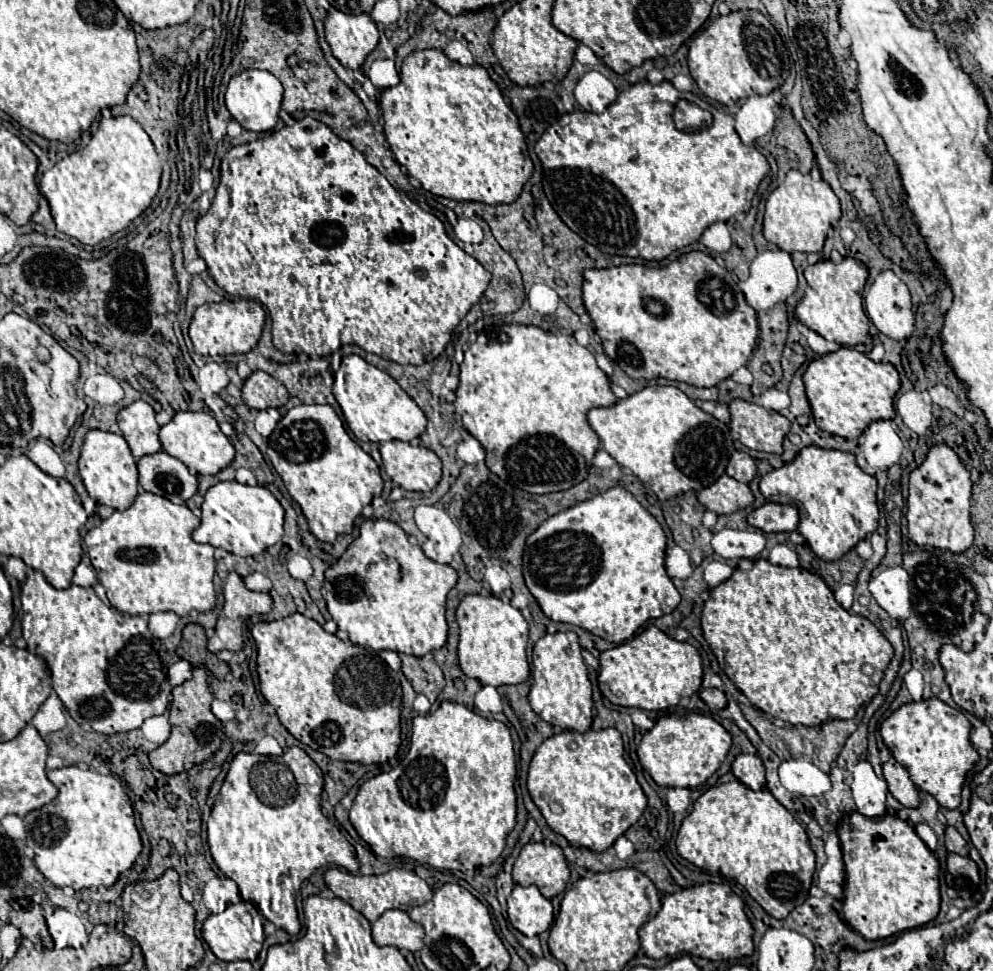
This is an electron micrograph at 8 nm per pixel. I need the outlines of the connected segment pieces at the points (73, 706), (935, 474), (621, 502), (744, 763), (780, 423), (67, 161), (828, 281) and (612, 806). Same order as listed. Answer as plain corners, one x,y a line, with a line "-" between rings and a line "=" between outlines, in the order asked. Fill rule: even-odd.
38,570
28,574
28,580
21,587
20,599
24,610
22,636
28,644
28,652
46,662
54,692
80,726
88,726
102,734
116,734
136,730
146,718
164,714
172,690
168,684
168,660
160,658
158,640
150,634
146,618
122,614
116,608
102,604
92,588
72,584
66,590
56,590
=
932,444
924,462
910,472
908,484
908,530
910,540
920,546
936,546
950,552
964,552
974,538
970,524
972,480
958,452
948,444
=
622,486
566,508
546,518
528,538
524,548
524,580
542,612
556,622
568,622
612,644
630,640
652,618
670,614
680,604
680,594
664,568
666,534
656,518
=
740,754
732,764
732,772
738,782
748,786
750,790
762,790
764,786
764,764
754,754
=
730,402
730,436
750,450
782,454
782,440
790,430
790,420
756,402
=
130,116
102,118
90,144
46,170
40,190
50,204
56,228
82,244
98,244
124,230
152,202
160,186
162,164
142,126
=
844,258
840,264
820,260
804,270
808,288
796,306
796,318
822,338
840,346
858,346
868,340
870,320
862,308
862,292
868,278
868,268
856,258
=
616,728
560,732
546,738
534,752
528,792
548,826
572,846
604,852
642,816
648,800
622,754
624,746
-
552,802
562,806
560,814
558,808
550,806

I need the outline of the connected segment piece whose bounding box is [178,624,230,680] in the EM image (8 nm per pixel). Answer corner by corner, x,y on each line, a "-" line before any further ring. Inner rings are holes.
186,624
182,632
182,642
178,646
178,656
188,660
192,666
204,666
212,670
212,676
222,680
230,674
226,662
218,660
216,654
208,652
206,648
206,634
200,624

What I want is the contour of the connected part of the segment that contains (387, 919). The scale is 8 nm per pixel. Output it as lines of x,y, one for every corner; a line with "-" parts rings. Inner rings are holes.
386,910
372,924
372,938
378,946
394,946
410,952
424,948
424,928
404,910

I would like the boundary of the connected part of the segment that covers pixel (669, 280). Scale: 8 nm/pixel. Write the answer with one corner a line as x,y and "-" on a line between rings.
698,250
686,252
680,258
672,260
670,264
664,264
664,266
622,264
622,266
612,266
612,268
586,270
582,290
584,290
582,300
584,300
586,312
590,314
590,318
594,322
594,330
598,332
598,336
602,340
602,348
604,348
606,356
610,360
614,360
630,378
646,378
646,380
650,380
650,378
668,378
668,380
678,380
678,382
686,382
686,384
692,384
692,386
710,388
710,386
716,386
720,380
728,378
734,370
746,366
746,362
748,362
748,358
754,350
754,344
756,344
756,336
758,336
756,312
746,304
744,294
738,288
738,280
734,278
734,274
728,268
716,264
716,260
710,254
704,254
704,252
698,252

